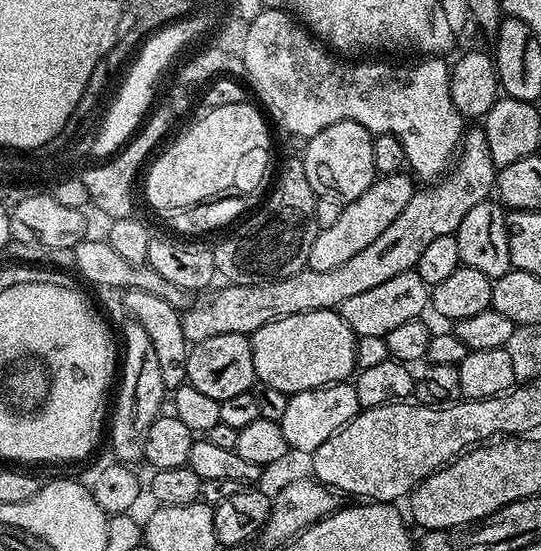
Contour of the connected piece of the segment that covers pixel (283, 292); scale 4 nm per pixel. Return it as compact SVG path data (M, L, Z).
M481 128L468 129L451 169L434 184L416 189L401 216L397 216L397 220L393 220L393 224L389 224L389 228L385 228L385 232L381 232L369 248L357 252L353 260L345 260L345 264L329 268L329 272L313 272L305 268L275 282L259 282L255 286L224 285L224 290L217 291L208 302L199 302L192 310L182 311L183 331L188 343L194 344L209 340L209 336L222 334L249 336L257 328L297 312L335 310L352 296L393 276L401 276L401 272L415 269L417 260L421 260L421 252L425 252L429 243L440 236L454 234L461 220L465 220L469 208L492 197L496 177L497 168L493 164L493 156L489 156L489 140L485 140L485 132Z

